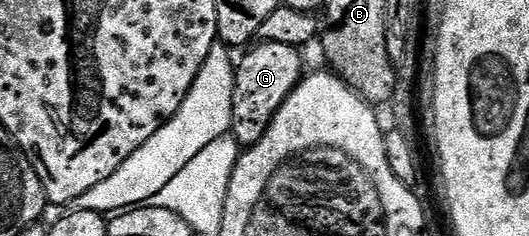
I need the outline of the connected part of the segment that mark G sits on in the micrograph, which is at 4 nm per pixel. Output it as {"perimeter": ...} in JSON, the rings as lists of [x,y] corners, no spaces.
{"perimeter":[[[262,41],[251,46],[246,53],[234,72],[234,100],[230,122],[230,131],[234,140],[243,148],[258,143],[260,137],[264,137],[270,122],[274,120],[275,113],[281,109],[286,98],[298,88],[298,84],[304,78],[303,52],[297,47]]]}

